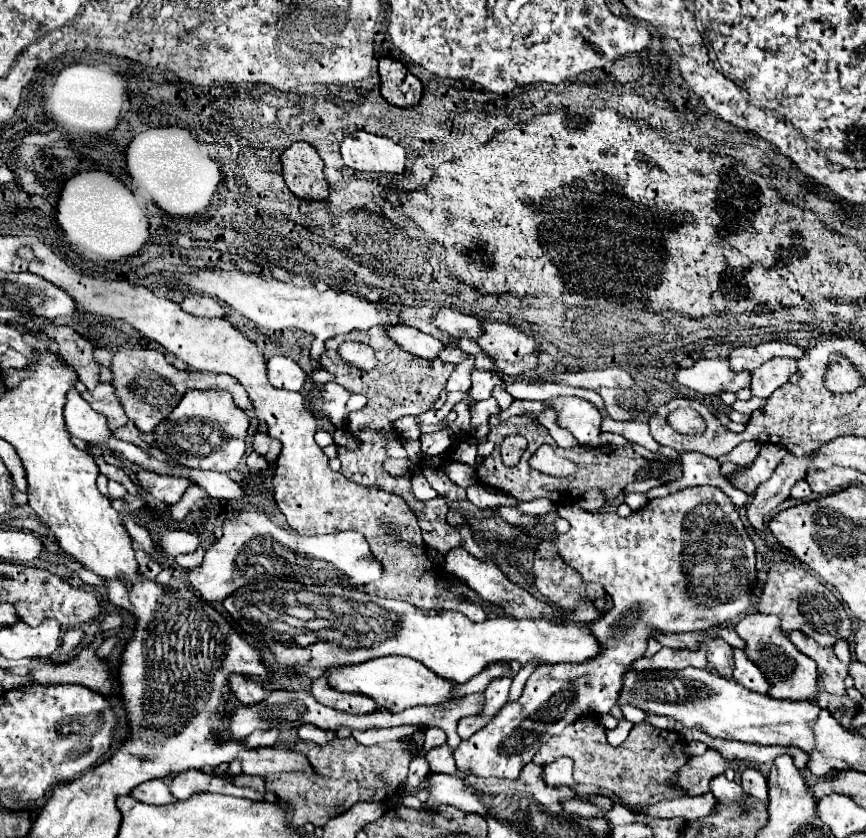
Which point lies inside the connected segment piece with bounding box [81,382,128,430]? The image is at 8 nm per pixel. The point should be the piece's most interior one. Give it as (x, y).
(102, 398)

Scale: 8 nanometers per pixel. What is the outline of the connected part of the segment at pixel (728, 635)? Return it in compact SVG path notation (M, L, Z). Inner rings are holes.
M710 628L708 630L708 634L718 634L718 636L722 636L732 648L744 648L744 640L734 632L734 630L728 630L728 628Z

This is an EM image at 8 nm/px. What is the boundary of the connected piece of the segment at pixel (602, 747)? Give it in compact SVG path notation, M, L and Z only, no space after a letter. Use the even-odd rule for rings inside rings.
M582 716L562 734L552 736L540 746L534 756L534 764L546 766L560 756L574 760L574 780L578 784L594 784L616 794L632 812L642 806L654 806L660 800L674 800L686 796L686 792L672 784L682 764L686 764L684 744L676 732L656 728L652 724L636 724L628 738L620 746L610 746L606 740L606 728L596 716Z

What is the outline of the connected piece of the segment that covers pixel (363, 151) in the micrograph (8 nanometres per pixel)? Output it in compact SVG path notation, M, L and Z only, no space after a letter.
M368 132L348 134L340 144L340 154L346 166L360 172L382 172L382 174L404 172L406 150L384 136Z

